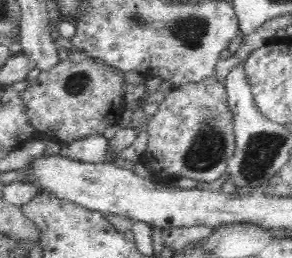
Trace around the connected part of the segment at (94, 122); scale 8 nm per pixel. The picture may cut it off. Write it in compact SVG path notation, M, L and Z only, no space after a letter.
M70 39L56 41L61 60L31 79L30 86L20 93L28 104L30 122L39 136L50 137L61 145L89 135L102 135L107 128L116 125L123 114L123 75L118 69L106 67L99 59L79 52Z

